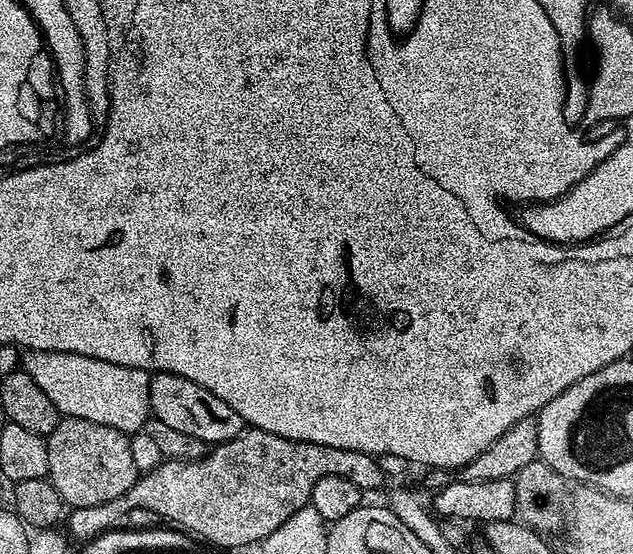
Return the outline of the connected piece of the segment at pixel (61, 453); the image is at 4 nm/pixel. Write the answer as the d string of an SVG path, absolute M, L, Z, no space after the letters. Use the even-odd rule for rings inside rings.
M61 418L60 424L50 433L48 440L48 479L58 489L62 501L69 507L93 507L106 505L106 501L114 501L122 497L136 484L138 472L135 467L134 454L131 452L131 438L118 429L110 429L110 425L98 425L94 421Z

